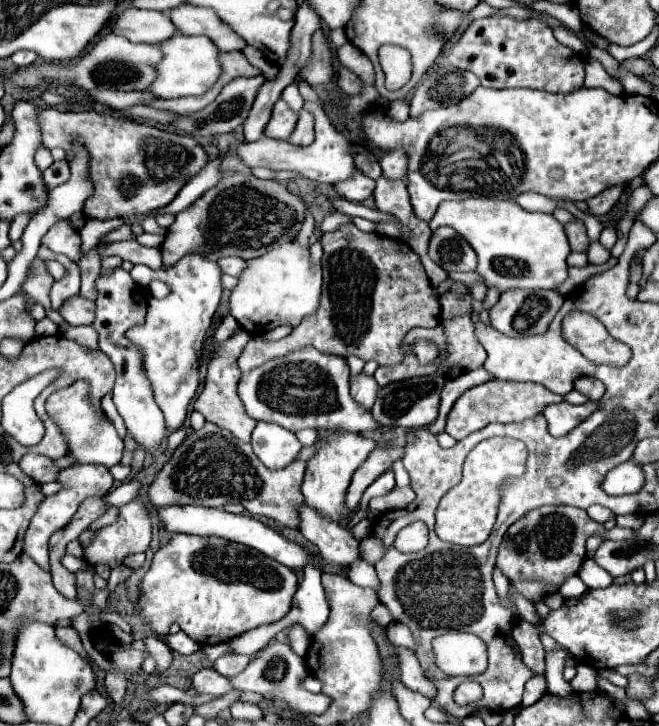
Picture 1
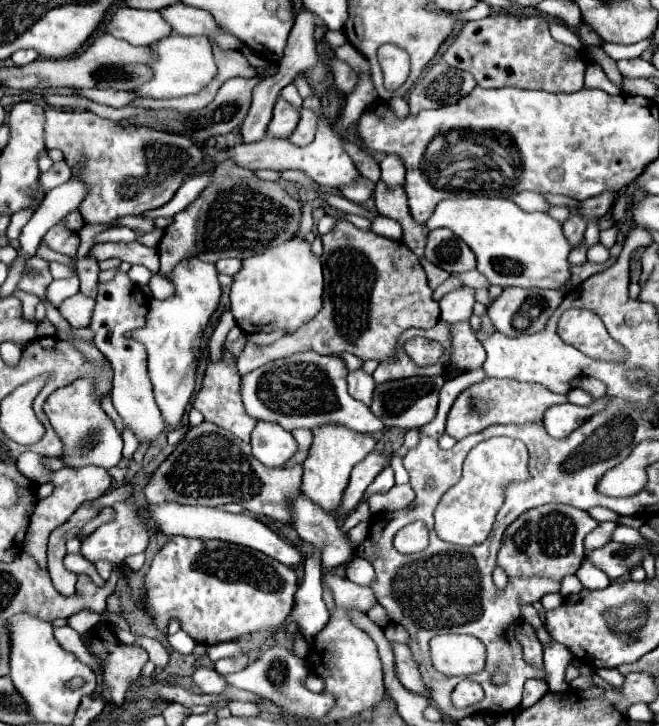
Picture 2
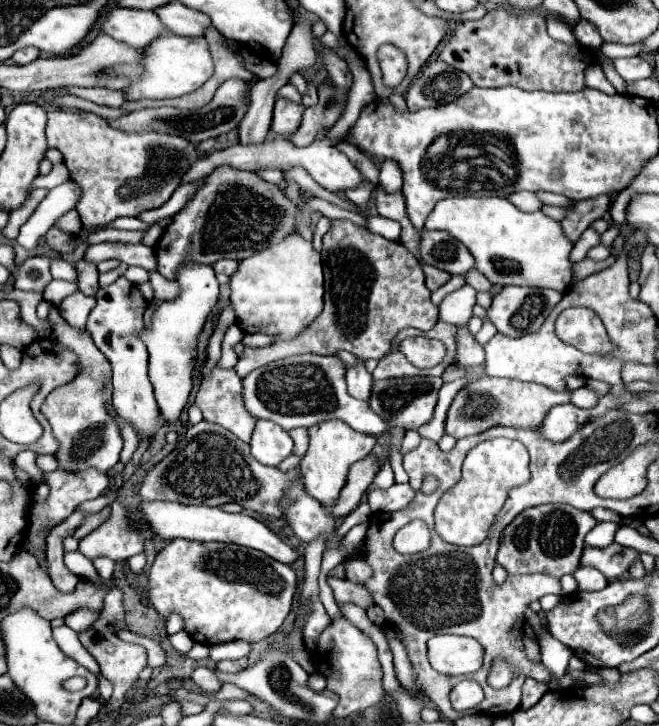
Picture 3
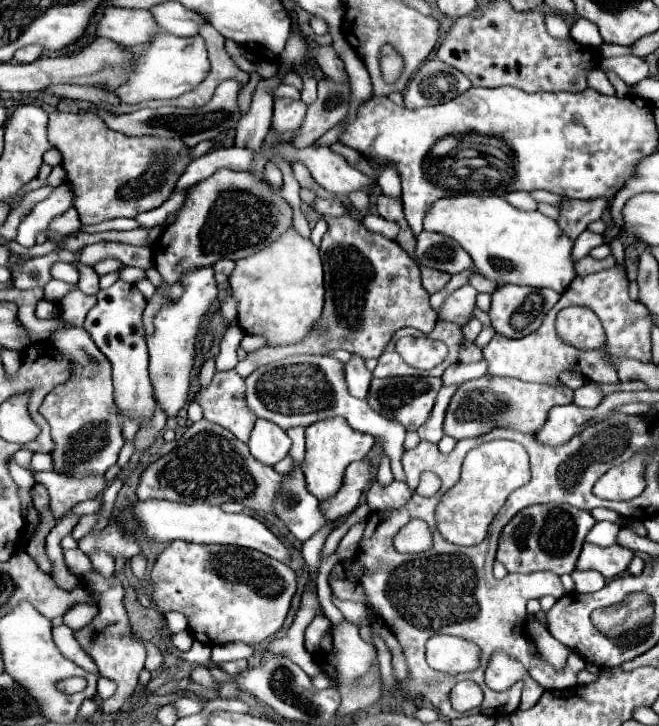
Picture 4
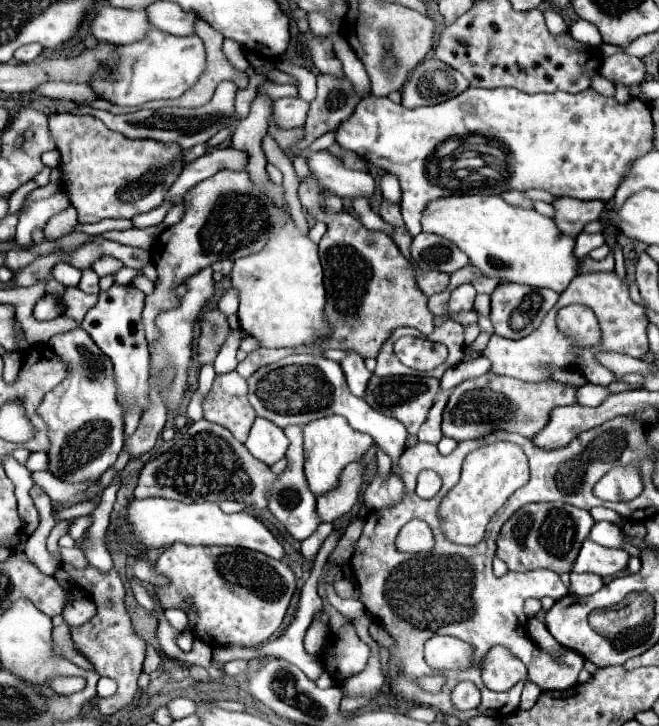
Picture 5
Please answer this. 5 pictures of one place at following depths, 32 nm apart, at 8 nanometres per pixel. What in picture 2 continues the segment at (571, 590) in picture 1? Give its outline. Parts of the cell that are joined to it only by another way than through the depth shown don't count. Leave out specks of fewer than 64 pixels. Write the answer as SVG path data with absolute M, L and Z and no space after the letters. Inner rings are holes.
M569 575L563 578L560 589L562 597L567 598L579 594L582 590L583 586L575 575Z

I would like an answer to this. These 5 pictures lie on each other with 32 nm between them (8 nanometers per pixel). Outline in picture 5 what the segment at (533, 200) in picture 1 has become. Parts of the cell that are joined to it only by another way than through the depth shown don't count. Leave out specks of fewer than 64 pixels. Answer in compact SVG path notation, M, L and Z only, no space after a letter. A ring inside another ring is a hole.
M508 190L508 192L502 192L500 194L508 204L514 204L514 206L524 206L524 208L532 208L532 200L524 198L522 192L516 192L516 190Z

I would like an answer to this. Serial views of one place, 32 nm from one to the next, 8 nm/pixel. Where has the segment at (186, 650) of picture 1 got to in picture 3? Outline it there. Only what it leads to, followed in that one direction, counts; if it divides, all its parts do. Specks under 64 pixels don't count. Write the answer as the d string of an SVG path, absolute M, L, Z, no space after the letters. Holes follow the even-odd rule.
M178 632L178 634L172 634L172 636L168 636L168 640L170 640L170 644L180 652L180 654L186 654L190 648L192 648L192 644L194 644L194 640L192 640L192 636L188 634L188 632Z

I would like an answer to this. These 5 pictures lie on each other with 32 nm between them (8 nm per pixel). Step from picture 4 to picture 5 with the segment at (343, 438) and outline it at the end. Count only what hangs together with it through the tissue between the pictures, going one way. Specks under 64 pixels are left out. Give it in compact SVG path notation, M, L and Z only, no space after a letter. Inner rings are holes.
M328 416L324 420L314 420L312 424L302 426L302 434L304 434L304 458L306 458L304 472L306 472L310 490L316 496L336 488L342 468L348 462L360 460L360 456L366 454L366 450L372 446L372 438L368 434L356 432L354 428L350 428L350 424L342 416Z

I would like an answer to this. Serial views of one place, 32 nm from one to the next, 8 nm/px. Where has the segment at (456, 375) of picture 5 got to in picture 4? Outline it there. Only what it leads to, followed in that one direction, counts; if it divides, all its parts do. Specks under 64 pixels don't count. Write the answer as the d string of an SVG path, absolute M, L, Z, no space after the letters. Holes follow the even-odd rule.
M485 359L471 364L453 364L442 375L443 386L452 386L452 384L460 384L460 382L479 378L487 374L487 369L488 364Z

